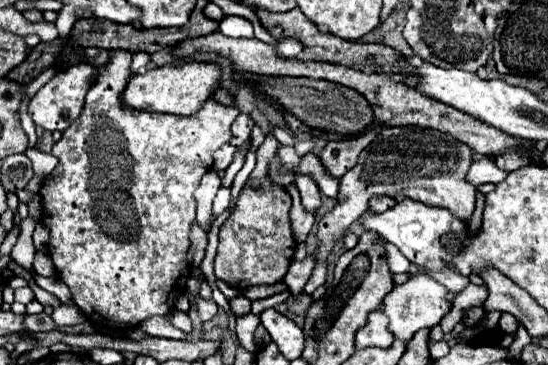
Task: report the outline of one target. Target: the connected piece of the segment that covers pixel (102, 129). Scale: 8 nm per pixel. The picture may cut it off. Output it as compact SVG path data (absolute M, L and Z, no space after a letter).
M115 50L111 54L109 64L103 66L99 82L87 92L85 96L85 106L81 116L63 132L61 140L55 142L51 154L59 160L55 170L43 180L43 186L39 190L41 202L43 202L43 214L41 214L41 224L49 228L49 242L47 250L53 258L55 270L59 278L69 286L71 296L79 310L97 326L101 328L113 328L113 330L131 330L139 326L143 320L157 316L157 314L167 314L173 310L173 300L183 292L183 280L187 282L187 276L191 272L191 266L187 262L187 250L189 250L189 228L191 222L195 220L195 198L193 192L199 186L201 176L211 170L213 166L213 152L227 144L231 140L231 124L235 122L239 110L235 106L223 106L217 104L215 100L207 100L195 114L191 116L177 116L177 114L155 114L155 112L143 112L143 110L131 110L123 108L119 102L119 94L127 86L127 80L131 78L129 72L131 66L131 52L127 50Z

